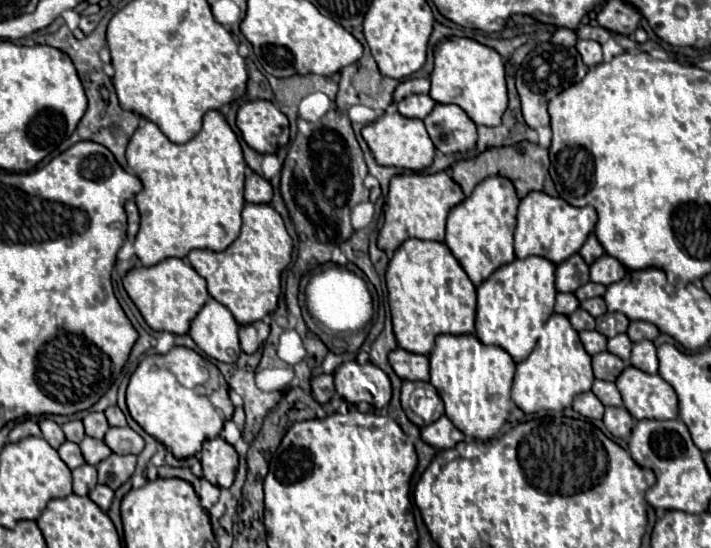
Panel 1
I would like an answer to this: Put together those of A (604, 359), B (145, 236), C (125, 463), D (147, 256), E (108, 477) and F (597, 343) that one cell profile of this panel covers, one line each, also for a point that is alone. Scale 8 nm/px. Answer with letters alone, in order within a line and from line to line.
A
B D
C E
F

